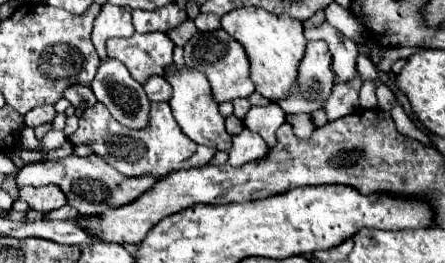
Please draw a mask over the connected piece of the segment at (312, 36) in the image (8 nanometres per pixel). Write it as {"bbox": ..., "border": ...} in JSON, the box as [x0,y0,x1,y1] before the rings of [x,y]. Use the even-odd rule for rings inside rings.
{"bbox":[305,20,357,80],"border":[[[327,20],[319,26],[311,26],[305,28],[305,38],[309,40],[323,40],[329,46],[331,52],[331,66],[333,72],[337,74],[339,80],[353,80],[353,76],[357,74],[355,62],[357,62],[357,44],[351,38],[341,36],[341,32],[337,28],[333,28],[331,24],[327,24]]]}

